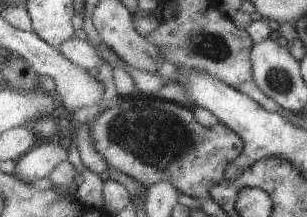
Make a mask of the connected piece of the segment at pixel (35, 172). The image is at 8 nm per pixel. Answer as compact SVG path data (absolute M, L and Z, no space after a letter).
M58 138L41 140L38 146L17 164L18 176L26 182L43 182L54 173L62 162L68 161L68 149L60 145Z

